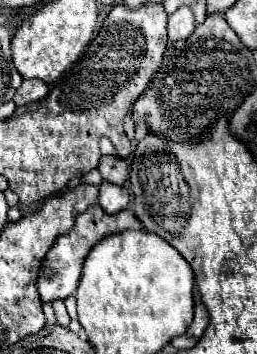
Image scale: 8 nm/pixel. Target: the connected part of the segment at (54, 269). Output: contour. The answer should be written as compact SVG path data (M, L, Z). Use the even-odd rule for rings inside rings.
M91 205L87 211L83 211L75 219L75 227L67 235L61 235L57 239L57 243L51 247L51 251L45 255L41 275L37 279L37 289L39 289L41 301L51 303L53 299L67 299L69 295L73 295L79 285L79 279L81 279L81 269L85 263L85 257L89 255L93 245L99 243L103 237L121 233L121 231L129 231L129 229L141 229L141 223L131 209L123 209L115 215L107 215L99 205Z

